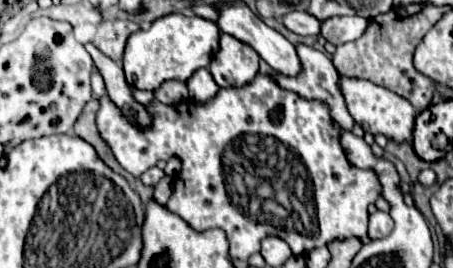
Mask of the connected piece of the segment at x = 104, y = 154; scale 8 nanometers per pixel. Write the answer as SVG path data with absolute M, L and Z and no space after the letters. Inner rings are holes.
M95 99L85 105L83 113L79 115L79 119L77 119L77 123L75 123L75 135L81 137L81 139L85 139L87 143L91 143L91 145L95 147L99 159L101 159L105 165L109 165L115 173L123 175L131 185L135 185L135 177L133 177L131 173L127 173L127 171L115 161L115 157L111 157L111 149L107 149L107 145L103 145L103 139L99 137L99 131L95 129L95 113L97 113L97 109L99 109L99 101L95 101Z

